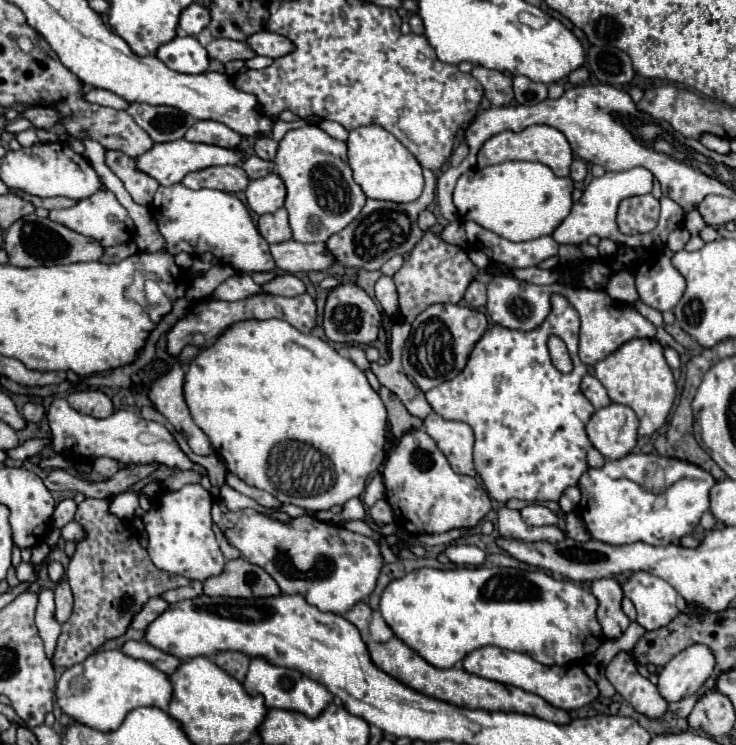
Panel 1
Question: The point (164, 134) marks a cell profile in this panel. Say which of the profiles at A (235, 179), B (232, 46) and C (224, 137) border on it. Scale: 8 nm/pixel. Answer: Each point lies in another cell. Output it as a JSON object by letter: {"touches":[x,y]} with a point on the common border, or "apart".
{"A":"apart","B":"apart","C":{"touches":[188,129]}}

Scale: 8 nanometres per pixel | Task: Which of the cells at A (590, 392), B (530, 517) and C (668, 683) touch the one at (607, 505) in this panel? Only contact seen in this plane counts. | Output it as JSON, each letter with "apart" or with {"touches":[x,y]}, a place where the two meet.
{"A":"apart","B":"apart","C":"apart"}

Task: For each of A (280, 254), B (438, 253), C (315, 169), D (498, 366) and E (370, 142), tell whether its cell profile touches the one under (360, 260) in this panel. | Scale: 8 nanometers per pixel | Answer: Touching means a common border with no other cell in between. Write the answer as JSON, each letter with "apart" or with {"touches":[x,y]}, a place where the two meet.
{"A":{"touches":[330,252]},"B":{"touches":[419,242]},"C":{"touches":[349,222]},"D":"apart","E":{"touches":[402,202]}}

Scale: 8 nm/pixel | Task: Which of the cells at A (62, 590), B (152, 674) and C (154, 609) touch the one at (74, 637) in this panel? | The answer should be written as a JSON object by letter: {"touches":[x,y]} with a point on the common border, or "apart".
{"A":{"touches":[72,599]},"B":{"touches":[81,660]},"C":{"touches":[141,608]}}

